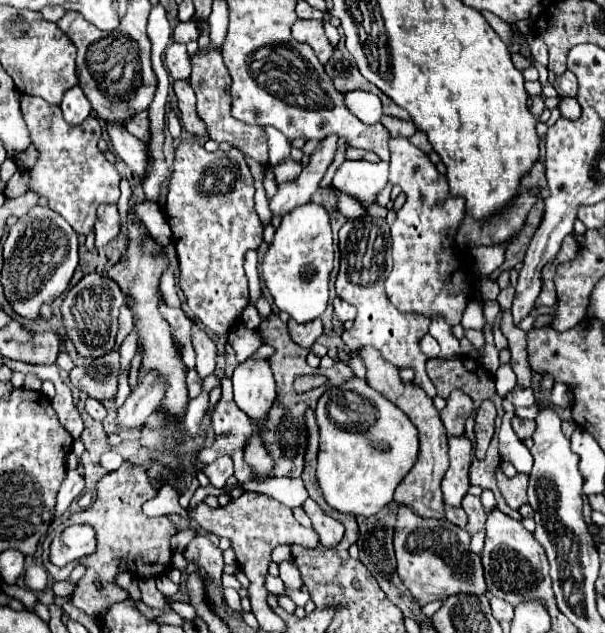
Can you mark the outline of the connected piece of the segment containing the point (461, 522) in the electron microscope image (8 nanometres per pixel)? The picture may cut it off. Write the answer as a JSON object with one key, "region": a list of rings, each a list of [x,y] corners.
{"region":[[[445,504],[443,508],[445,508],[445,518],[447,518],[449,522],[453,522],[453,524],[457,524],[457,526],[461,526],[461,528],[465,526],[467,518],[465,518],[463,508],[455,508],[455,506],[449,506],[449,504]]]}

